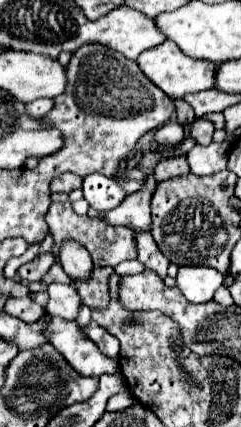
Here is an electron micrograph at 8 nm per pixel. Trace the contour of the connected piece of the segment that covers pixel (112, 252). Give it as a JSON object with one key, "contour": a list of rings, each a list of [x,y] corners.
{"contour":[[[71,202],[51,204],[51,208],[49,208],[49,212],[47,212],[47,224],[49,224],[51,236],[55,238],[55,246],[53,246],[55,264],[53,264],[53,266],[49,268],[49,272],[43,276],[43,282],[45,282],[45,284],[51,284],[51,282],[69,284],[69,282],[71,282],[71,278],[63,272],[61,262],[59,262],[59,256],[57,256],[57,252],[61,250],[61,244],[63,244],[65,240],[75,240],[77,244],[81,244],[83,248],[87,248],[87,252],[91,254],[95,266],[117,266],[117,264],[123,262],[123,260],[135,260],[135,258],[137,258],[137,242],[135,242],[135,232],[133,232],[131,228],[127,228],[127,226],[111,226],[111,224],[107,224],[101,216],[97,216],[97,218],[79,216],[79,214],[73,212]]]}

